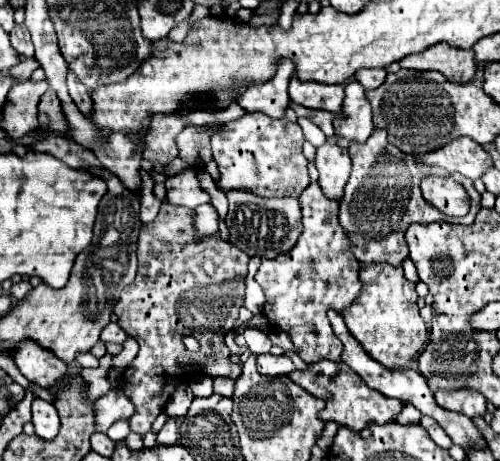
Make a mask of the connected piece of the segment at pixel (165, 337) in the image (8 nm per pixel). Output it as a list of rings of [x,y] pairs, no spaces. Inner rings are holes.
[[[163,202],[157,218],[145,224],[139,232],[137,276],[121,292],[121,298],[113,308],[113,312],[119,316],[119,326],[141,346],[139,354],[121,376],[121,388],[135,404],[129,426],[131,432],[137,432],[141,438],[145,438],[153,420],[163,412],[165,404],[173,396],[177,388],[173,380],[185,372],[197,370],[209,378],[223,376],[231,380],[237,380],[241,374],[239,364],[217,362],[227,358],[197,356],[195,362],[183,362],[185,336],[199,336],[205,332],[223,336],[235,326],[237,312],[243,306],[245,282],[231,278],[243,278],[243,274],[247,274],[249,262],[249,256],[243,254],[243,250],[223,242],[219,234],[201,242],[197,242],[193,234],[193,210]]]

